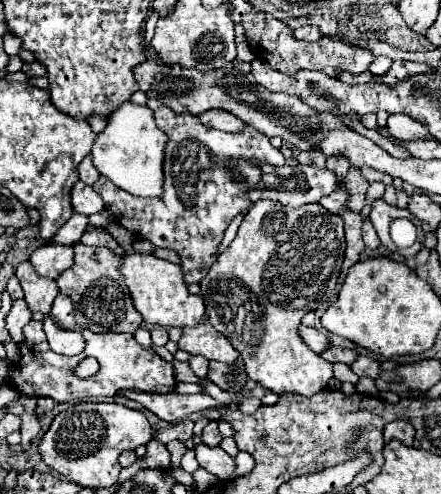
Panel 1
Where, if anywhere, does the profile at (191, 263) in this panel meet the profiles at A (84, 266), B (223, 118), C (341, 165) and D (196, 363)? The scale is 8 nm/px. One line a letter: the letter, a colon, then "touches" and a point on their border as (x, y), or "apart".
A: apart
B: touches (219, 129)
C: touches (334, 170)
D: apart

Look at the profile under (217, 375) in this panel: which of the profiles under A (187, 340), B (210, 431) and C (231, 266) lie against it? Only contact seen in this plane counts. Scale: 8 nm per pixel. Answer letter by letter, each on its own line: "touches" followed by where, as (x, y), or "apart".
A: touches (223, 361)
B: apart
C: touches (244, 367)

